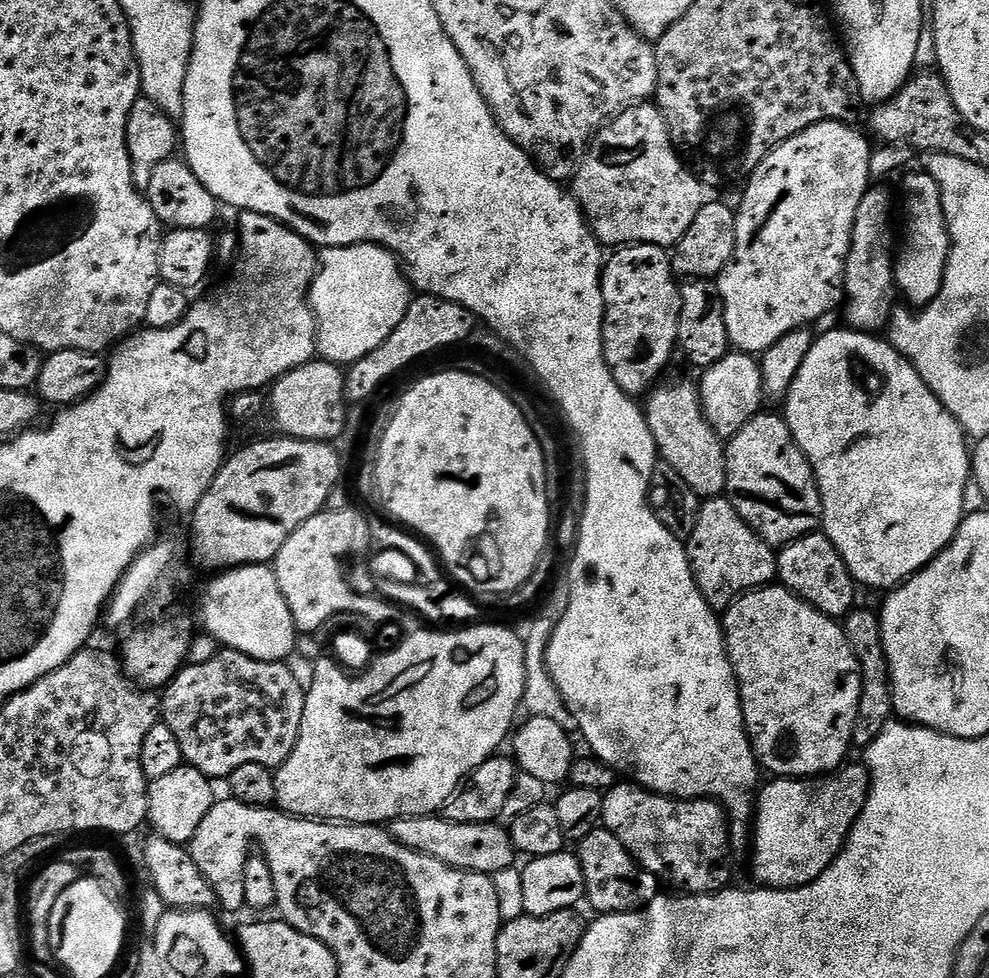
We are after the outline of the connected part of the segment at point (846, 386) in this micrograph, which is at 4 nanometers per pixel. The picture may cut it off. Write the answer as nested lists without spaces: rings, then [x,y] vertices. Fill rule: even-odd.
[[[837,330],[817,335],[813,339],[810,354],[806,354],[806,362],[802,362],[802,370],[798,370],[798,378],[794,378],[792,389],[788,391],[786,407],[788,409],[783,409],[782,415],[788,421],[788,429],[794,442],[810,462],[820,491],[824,511],[823,535],[827,536],[829,542],[838,550],[842,562],[846,562],[857,585],[864,587],[865,584],[868,588],[884,588],[883,590],[898,588],[908,577],[921,572],[952,541],[965,518],[963,495],[972,471],[970,440],[964,435],[964,428],[952,417],[950,410],[946,410],[946,406],[942,406],[930,386],[922,382],[918,370],[914,370],[911,362],[897,348],[892,347],[887,339],[855,330]]]

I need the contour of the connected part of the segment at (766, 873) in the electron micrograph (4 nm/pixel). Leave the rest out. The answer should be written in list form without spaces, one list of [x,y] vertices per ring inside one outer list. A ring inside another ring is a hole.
[[[852,763],[815,778],[772,778],[759,789],[754,805],[754,835],[750,841],[752,876],[757,885],[773,890],[801,888],[817,880],[834,863],[836,855],[844,849],[854,822],[862,814],[862,806],[866,806],[872,785],[867,767],[863,763]]]

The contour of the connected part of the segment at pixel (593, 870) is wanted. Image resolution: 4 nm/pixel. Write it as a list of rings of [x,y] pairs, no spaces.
[[[603,826],[595,828],[590,834],[586,834],[584,840],[579,841],[578,855],[582,866],[582,878],[586,878],[586,886],[584,887],[586,904],[593,908],[593,913],[638,912],[642,908],[647,908],[657,896],[661,895],[661,881],[657,880],[654,874],[650,874],[650,870],[641,866],[628,853],[626,846],[622,846],[622,842],[618,842],[618,838],[614,838],[614,834]]]

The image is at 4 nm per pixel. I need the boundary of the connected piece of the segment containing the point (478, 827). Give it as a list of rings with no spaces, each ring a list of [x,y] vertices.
[[[442,814],[430,816],[400,816],[397,820],[389,820],[386,830],[397,842],[415,852],[426,854],[430,858],[438,858],[438,862],[446,862],[446,866],[481,872],[492,876],[498,870],[506,870],[517,863],[518,853],[512,845],[507,827],[499,823],[467,824],[466,822],[450,822]]]

